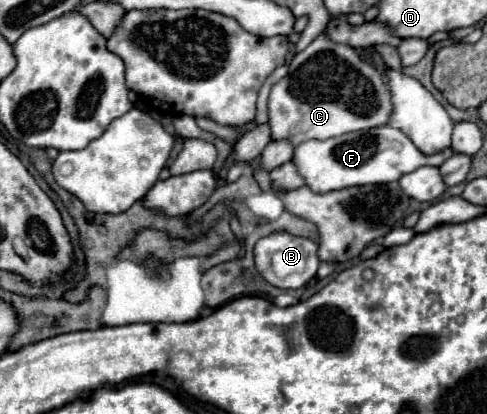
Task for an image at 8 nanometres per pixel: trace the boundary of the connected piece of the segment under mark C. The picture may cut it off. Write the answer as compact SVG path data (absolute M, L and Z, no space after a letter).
M321 34L303 52L297 52L293 56L289 64L289 74L281 78L269 92L267 112L269 112L267 124L271 130L271 140L289 140L293 146L299 146L301 142L311 138L325 140L345 132L385 126L393 112L393 104L389 86L383 82L381 72L371 62L363 60L355 48L335 44L325 34Z

